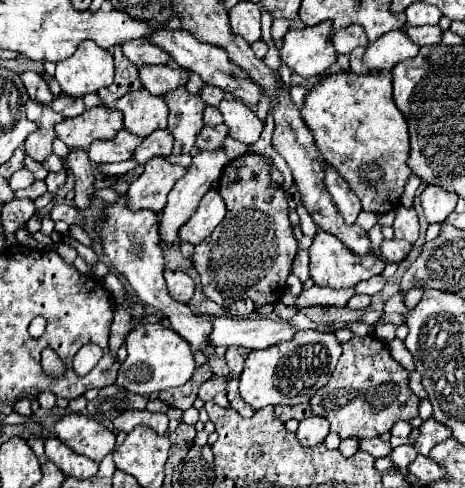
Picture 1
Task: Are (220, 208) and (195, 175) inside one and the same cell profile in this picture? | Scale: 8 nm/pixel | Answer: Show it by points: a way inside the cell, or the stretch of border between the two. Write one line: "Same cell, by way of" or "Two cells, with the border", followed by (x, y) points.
Two cells, with the border (181, 242), (178, 235), (180, 227), (183, 227), (186, 221), (196, 212), (202, 197), (214, 186)

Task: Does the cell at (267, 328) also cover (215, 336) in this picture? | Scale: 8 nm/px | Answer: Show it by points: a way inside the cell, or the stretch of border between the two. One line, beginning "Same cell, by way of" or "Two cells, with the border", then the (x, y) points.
Same cell, by way of (264, 331)

